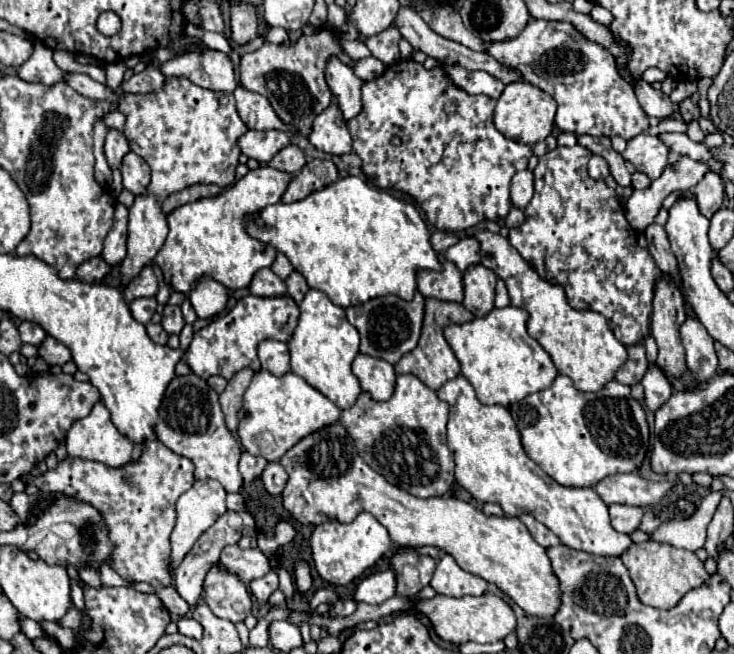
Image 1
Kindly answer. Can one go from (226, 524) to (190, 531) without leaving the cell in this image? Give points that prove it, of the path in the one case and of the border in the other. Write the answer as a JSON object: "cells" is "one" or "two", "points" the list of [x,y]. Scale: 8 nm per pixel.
{"cells":"two","points":[[184,558],[192,551],[201,535],[204,535],[204,532],[211,528],[216,523],[216,520],[222,514],[225,514],[227,510]]}

